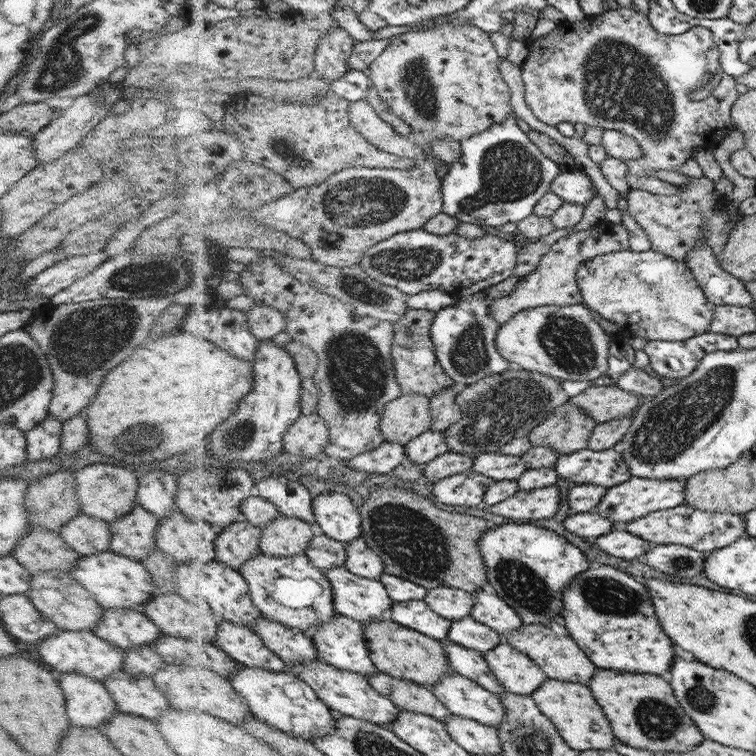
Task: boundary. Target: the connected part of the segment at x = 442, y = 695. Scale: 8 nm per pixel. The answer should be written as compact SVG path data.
M451 671L433 690L452 714L495 729L506 719L507 712L501 696L482 688L469 677Z

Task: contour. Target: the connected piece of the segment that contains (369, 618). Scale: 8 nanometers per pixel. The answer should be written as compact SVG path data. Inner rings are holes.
M346 565L326 569L325 573L335 590L339 614L363 624L391 618L395 600L381 580L358 576Z

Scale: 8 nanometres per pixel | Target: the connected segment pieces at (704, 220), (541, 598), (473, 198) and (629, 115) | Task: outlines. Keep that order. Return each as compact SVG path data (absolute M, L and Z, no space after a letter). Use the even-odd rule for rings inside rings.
M703 176L689 180L686 185L680 187L682 193L679 194L654 194L640 188L632 188L627 193L627 210L646 230L652 242L653 251L685 262L687 252L691 251L698 241L704 241L718 255L727 244L733 228L726 223L728 220L726 203L722 198L713 199L714 185Z
M528 522L494 525L482 534L478 548L486 560L489 588L512 605L525 624L548 627L550 620L561 621L563 592L578 574L588 570L588 560L580 548L552 530Z
M516 114L508 117L505 122L493 124L480 134L475 134L460 142L462 156L448 164L448 173L442 178L442 213L454 216L461 222L475 224L485 229L500 228L506 222L515 222L528 219L536 202L550 192L553 181L557 179L558 166L552 162L536 146L518 125Z
M620 7L619 9L604 11L602 14L596 16L587 16L584 20L578 22L564 22L558 24L555 30L552 30L546 36L542 38L530 39L527 42L529 56L528 59L521 65L521 83L524 84L524 102L527 108L534 113L534 116L548 124L548 126L558 126L560 123L569 122L570 124L585 124L586 127L600 127L601 129L617 130L633 136L639 147L641 148L641 157L636 160L626 161L628 165L631 165L630 174L634 177L646 177L652 178L653 170L674 170L678 169L680 165L684 165L686 160L693 156L693 152L697 148L712 148L714 145L721 143L726 136L728 136L734 129L732 117L730 111L732 106L738 99L738 92L736 91L736 80L734 77L729 76L721 68L720 62L720 49L713 40L712 32L708 28L700 25L692 28L690 31L684 32L680 35L667 35L658 33L656 29L652 28L649 17L642 13L637 13L632 9ZM714 76L720 76L720 82L712 86L712 92L708 98L704 100L690 100L688 94L690 92L696 92L700 88L704 88L710 84L710 80Z

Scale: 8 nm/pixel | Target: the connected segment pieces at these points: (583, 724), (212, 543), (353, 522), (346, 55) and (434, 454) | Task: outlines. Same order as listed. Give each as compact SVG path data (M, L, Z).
M547 678L531 695L537 707L557 725L558 732L570 748L579 751L612 749L615 739L612 724L589 685Z
M177 511L168 519L158 522L154 540L159 556L168 554L175 563L213 562L219 558L217 551L218 531L209 521L190 521Z
M327 488L326 493L319 491L316 493L314 512L316 512L321 533L344 544L352 543L354 540L363 537L364 527L361 508L354 504L354 500L350 496L335 492L330 490L330 488Z
M341 27L326 33L318 50L317 74L330 82L348 76L348 65L356 64L352 57L356 42L350 32Z
M430 430L407 444L409 458L418 464L432 463L448 451L449 445L446 444L445 431L442 430Z

